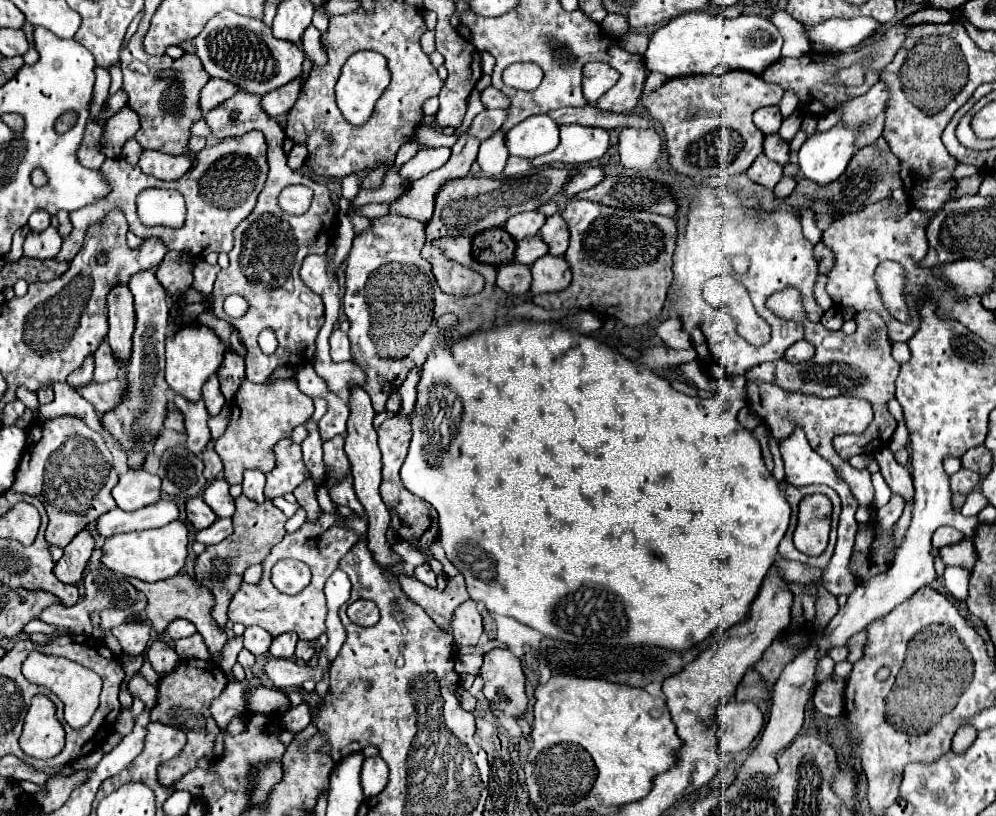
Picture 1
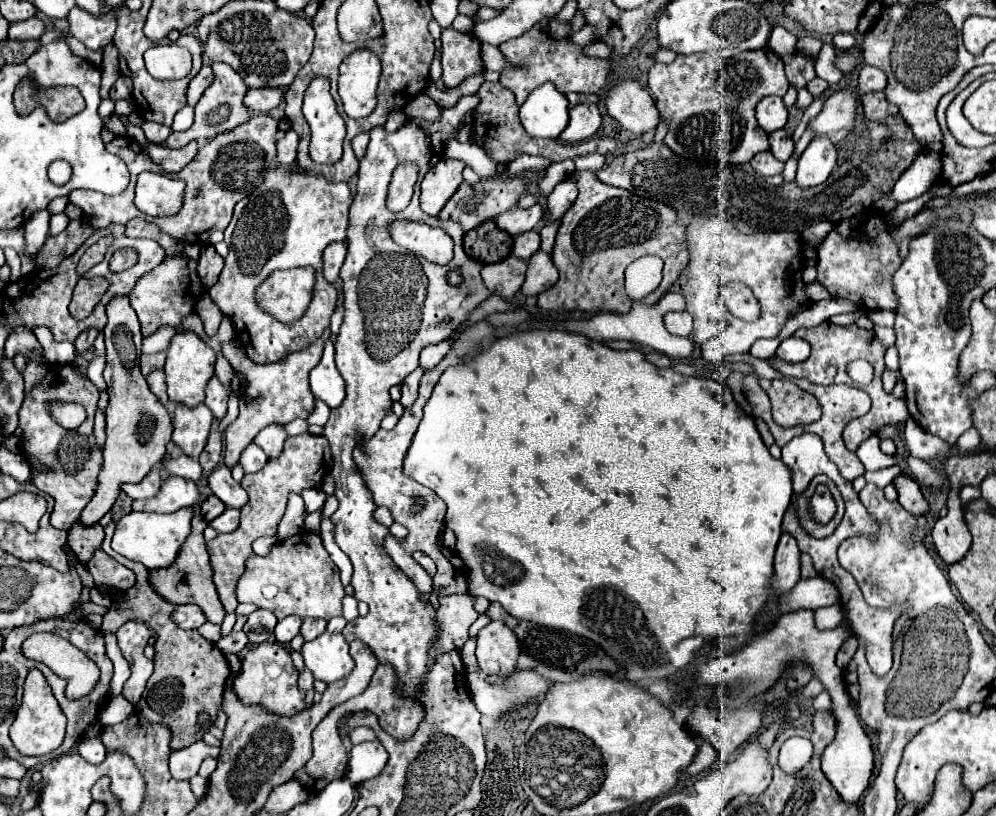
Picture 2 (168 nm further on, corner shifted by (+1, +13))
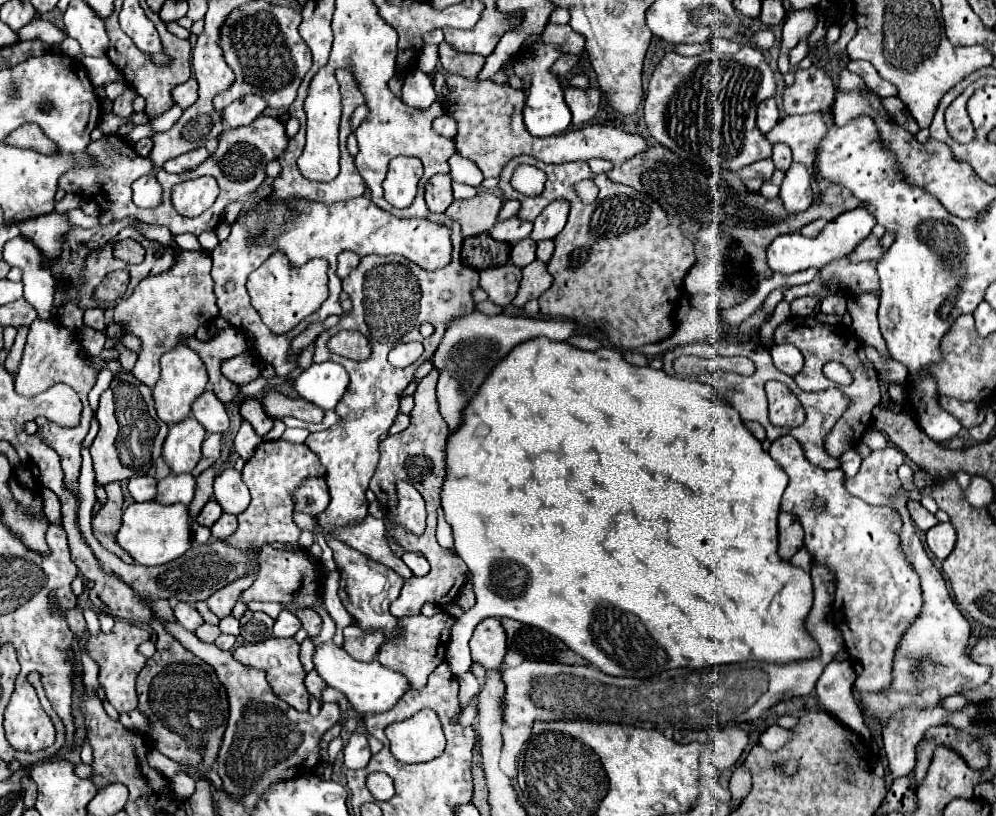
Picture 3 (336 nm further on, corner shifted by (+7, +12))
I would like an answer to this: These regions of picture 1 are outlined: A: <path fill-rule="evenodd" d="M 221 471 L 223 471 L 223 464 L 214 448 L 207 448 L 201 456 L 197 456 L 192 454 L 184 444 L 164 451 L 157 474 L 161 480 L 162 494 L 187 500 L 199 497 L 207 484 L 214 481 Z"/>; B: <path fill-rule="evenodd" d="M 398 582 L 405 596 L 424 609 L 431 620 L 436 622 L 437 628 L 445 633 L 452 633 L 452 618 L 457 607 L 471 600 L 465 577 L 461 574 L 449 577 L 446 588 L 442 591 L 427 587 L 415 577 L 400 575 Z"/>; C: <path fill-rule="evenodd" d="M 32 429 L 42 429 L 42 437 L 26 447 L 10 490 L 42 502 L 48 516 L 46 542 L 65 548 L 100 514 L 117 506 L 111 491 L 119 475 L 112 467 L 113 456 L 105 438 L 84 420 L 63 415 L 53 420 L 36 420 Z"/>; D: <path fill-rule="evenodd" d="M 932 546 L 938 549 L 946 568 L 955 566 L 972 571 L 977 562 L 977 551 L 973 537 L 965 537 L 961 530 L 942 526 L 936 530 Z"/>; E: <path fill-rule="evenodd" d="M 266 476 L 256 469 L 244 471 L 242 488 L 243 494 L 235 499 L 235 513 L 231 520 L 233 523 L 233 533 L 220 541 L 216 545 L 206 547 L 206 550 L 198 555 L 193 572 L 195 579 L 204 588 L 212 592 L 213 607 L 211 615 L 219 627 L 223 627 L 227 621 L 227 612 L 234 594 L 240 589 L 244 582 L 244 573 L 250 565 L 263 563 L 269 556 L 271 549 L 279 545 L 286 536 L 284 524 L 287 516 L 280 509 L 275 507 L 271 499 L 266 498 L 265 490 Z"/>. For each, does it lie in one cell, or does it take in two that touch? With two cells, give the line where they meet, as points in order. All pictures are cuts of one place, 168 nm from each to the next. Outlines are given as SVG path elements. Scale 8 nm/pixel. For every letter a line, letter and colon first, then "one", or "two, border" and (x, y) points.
A: two, border (201, 456), (202, 474), (208, 482)
B: one
C: one
D: two, border (964, 535), (958, 542), (944, 544), (938, 550)
E: two, border (242, 494), (257, 503), (263, 503), (267, 498)

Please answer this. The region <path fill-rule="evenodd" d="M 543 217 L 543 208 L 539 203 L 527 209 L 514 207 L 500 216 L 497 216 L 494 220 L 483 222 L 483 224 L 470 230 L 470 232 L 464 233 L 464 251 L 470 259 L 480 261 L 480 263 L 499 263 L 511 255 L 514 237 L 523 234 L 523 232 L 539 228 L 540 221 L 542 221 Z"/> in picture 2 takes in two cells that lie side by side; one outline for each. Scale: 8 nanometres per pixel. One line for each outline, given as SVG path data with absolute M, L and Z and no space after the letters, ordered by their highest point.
M536 203L527 209L514 207L497 216L494 222L502 232L507 232L510 236L516 237L519 234L523 234L523 232L539 228L540 221L542 221L543 217L543 208L541 204Z
M494 220L464 233L463 247L470 259L484 264L499 263L511 255L514 237L502 232Z

